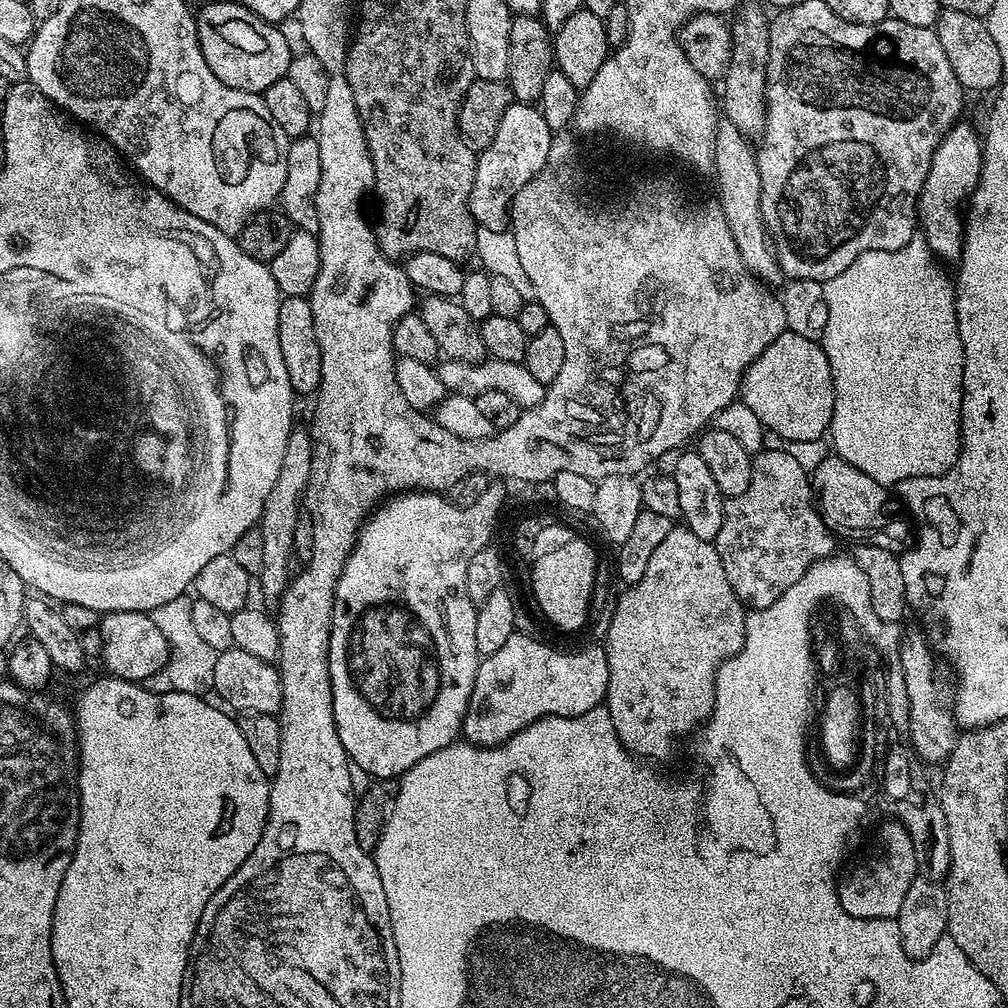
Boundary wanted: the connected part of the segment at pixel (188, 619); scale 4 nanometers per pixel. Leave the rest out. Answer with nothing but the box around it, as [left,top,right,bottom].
[146,595,217,696]

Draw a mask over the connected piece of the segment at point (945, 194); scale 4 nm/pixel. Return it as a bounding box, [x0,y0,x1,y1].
[918,123,984,262]

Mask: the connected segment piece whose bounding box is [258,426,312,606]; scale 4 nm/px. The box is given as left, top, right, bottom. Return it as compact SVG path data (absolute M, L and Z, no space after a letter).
M300 426L293 427L286 442L286 454L282 454L282 470L278 470L278 482L274 482L274 487L266 497L258 525L262 534L262 570L258 573L258 592L260 588L265 602L272 606L279 605L290 583L287 567L290 555L296 550L294 526L298 526L298 518L302 514L302 501L310 482L311 466L312 437L305 429L303 432Z

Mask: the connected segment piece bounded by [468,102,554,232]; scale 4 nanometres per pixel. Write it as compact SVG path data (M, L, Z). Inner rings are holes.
M514 102L498 124L494 142L486 146L476 157L474 186L470 190L468 209L477 225L495 232L505 231L510 224L510 209L513 207L518 190L533 180L548 164L550 142L554 133L546 126L536 104Z

